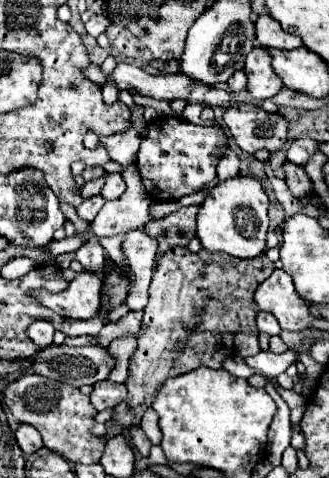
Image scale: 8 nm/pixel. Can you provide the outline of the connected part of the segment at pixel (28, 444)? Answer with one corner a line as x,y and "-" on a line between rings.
20,424
20,426
18,426
18,430
16,430
16,440
18,440
18,444
22,446
22,452
24,452
26,456
34,454
34,452
42,446
42,438
40,438
38,430
36,430
34,426
30,426
30,424

